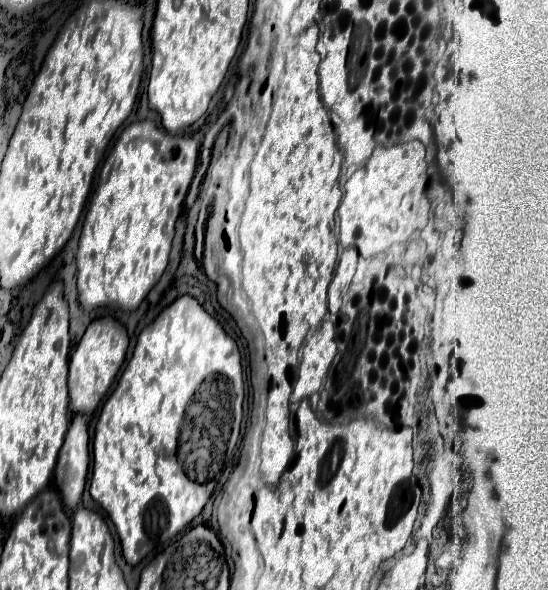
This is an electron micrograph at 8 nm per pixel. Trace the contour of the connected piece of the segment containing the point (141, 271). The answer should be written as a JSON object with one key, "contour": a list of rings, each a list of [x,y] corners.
{"contour":[[[152,120],[134,122],[122,130],[112,152],[100,168],[98,186],[92,194],[82,226],[80,248],[76,254],[78,296],[82,308],[92,310],[114,303],[121,311],[135,311],[140,302],[148,296],[152,286],[160,280],[168,266],[168,256],[174,238],[174,222],[182,213],[188,186],[194,178],[198,150],[200,144],[194,138],[170,136],[158,130],[158,126]]]}

